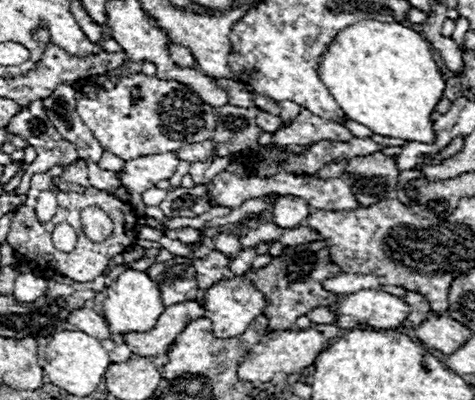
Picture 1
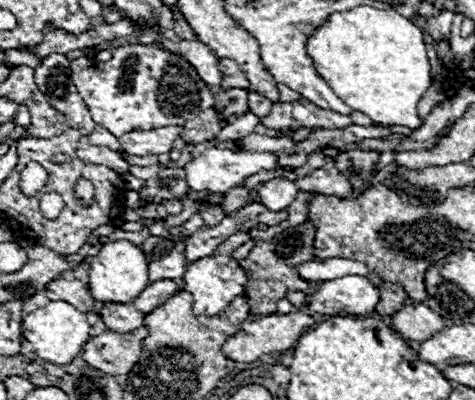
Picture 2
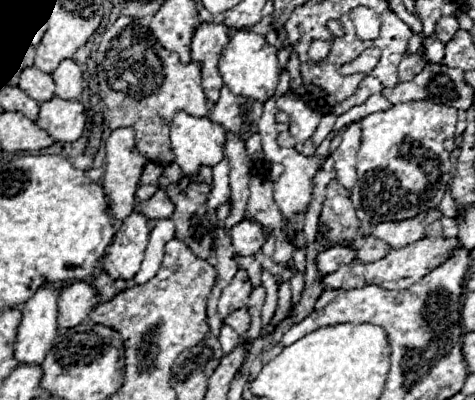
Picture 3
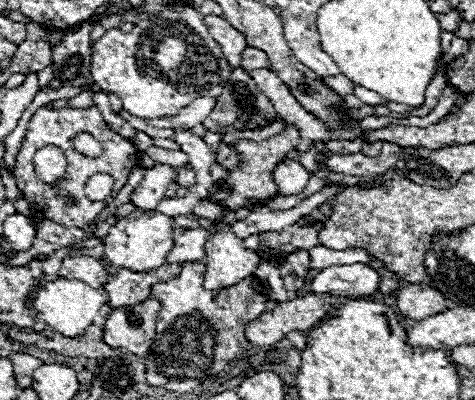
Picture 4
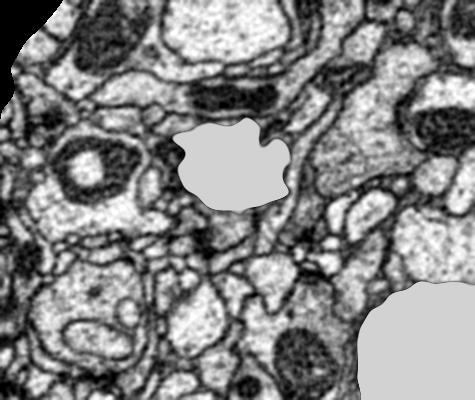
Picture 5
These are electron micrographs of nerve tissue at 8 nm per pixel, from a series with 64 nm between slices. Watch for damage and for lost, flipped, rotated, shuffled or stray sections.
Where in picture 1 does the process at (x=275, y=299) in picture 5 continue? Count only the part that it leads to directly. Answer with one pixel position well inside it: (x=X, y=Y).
(x=231, y=306)

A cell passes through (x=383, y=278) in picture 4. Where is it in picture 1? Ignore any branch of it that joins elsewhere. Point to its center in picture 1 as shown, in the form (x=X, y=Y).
(x=419, y=307)

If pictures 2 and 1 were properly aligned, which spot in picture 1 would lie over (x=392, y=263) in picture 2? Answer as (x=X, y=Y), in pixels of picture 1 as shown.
(x=406, y=275)

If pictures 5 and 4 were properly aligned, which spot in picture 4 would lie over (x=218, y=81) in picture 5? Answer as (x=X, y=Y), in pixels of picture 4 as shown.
(x=325, y=81)

